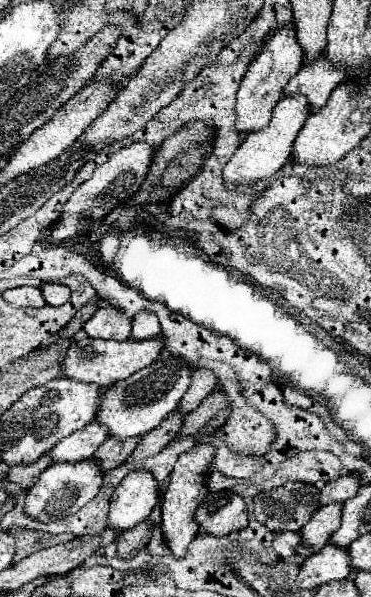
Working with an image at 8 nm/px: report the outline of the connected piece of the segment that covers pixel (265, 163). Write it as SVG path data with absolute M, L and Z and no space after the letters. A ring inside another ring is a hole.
M292 94L282 98L272 112L270 124L258 132L250 132L242 142L242 146L232 156L232 160L224 166L224 180L228 188L234 188L242 180L264 180L274 176L288 162L292 154L292 144L308 116L310 116L310 106L306 102L306 96Z

